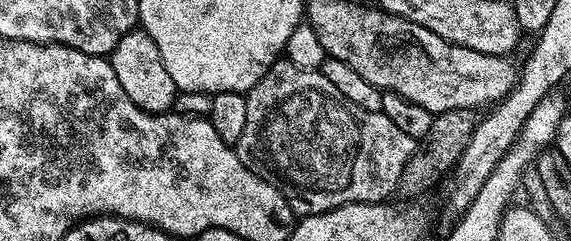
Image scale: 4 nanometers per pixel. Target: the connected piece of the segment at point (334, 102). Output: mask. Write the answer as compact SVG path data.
M286 57L280 58L278 63L274 63L267 70L265 77L261 77L261 81L257 81L257 85L253 85L253 89L246 92L246 96L245 129L238 143L234 144L235 152L239 154L241 161L250 171L269 181L287 198L287 203L296 216L320 215L350 203L383 203L391 194L394 196L398 192L401 173L406 169L408 161L415 156L417 140L409 137L409 133L397 129L397 125L393 125L393 121L389 121L389 117L385 117L382 111L366 111L353 105L345 97L341 97L341 92L333 89L333 84L323 76L322 70L306 71L290 63Z

